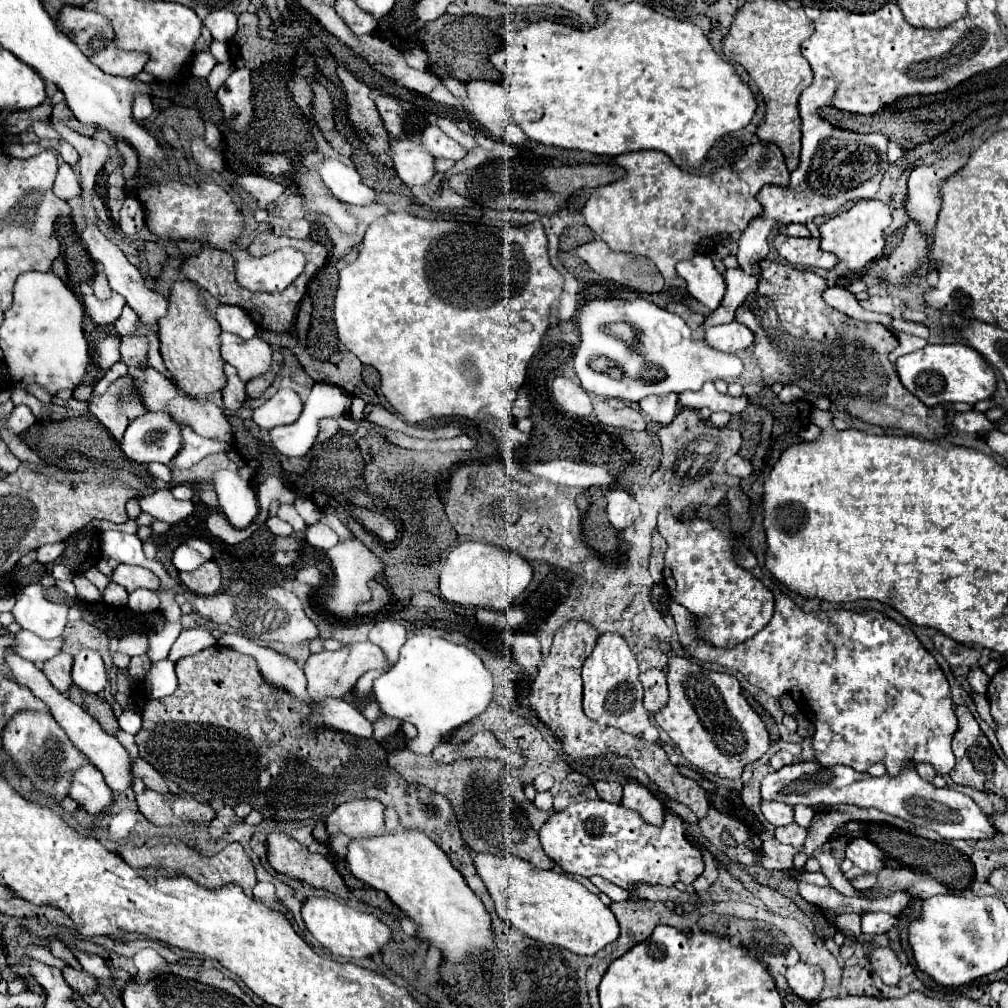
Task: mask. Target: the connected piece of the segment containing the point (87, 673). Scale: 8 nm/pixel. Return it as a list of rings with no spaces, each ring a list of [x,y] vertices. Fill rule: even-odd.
[[[82,650],[74,658],[72,666],[72,680],[78,688],[84,692],[98,694],[106,686],[106,672],[104,672],[104,662],[96,650]]]

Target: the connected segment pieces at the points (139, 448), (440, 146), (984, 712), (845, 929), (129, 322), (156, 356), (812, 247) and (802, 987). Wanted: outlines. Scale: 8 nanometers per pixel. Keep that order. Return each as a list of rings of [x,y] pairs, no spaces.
[[[146,412],[130,422],[120,446],[132,462],[168,464],[182,446],[180,426],[164,412]]]
[[[426,126],[420,132],[420,144],[430,152],[434,158],[450,158],[460,160],[466,156],[466,150],[456,144],[450,136],[446,136],[438,126]]]
[[[972,692],[972,698],[974,698],[974,704],[976,704],[976,710],[978,710],[980,718],[992,728],[992,726],[994,726],[994,720],[992,720],[992,716],[990,716],[990,704],[988,704],[988,698],[986,698],[984,694],[976,694],[976,692]]]
[[[851,913],[851,914],[840,914],[836,919],[836,927],[838,930],[842,932],[842,934],[846,934],[846,936],[850,936],[850,938],[860,938],[861,931],[861,916]]]
[[[124,306],[120,318],[114,322],[114,328],[116,328],[116,332],[118,332],[120,336],[128,336],[128,334],[132,334],[132,332],[138,328],[138,324],[136,324],[136,314],[134,314],[134,310],[132,310],[130,306]]]
[[[148,334],[150,336],[150,352],[148,352],[148,360],[150,360],[150,364],[158,370],[158,372],[162,372],[166,378],[170,378],[172,380],[172,376],[170,376],[170,372],[166,370],[166,366],[164,366],[164,360],[162,360],[162,356],[160,356],[160,344],[158,344],[158,336],[156,334]]]
[[[778,234],[774,240],[774,248],[790,264],[814,266],[814,268],[824,268],[824,270],[832,270],[838,264],[836,256],[820,250],[818,238],[790,238],[790,236]]]
[[[798,962],[796,966],[788,968],[786,982],[794,996],[798,996],[804,1002],[814,1002],[824,988],[822,970],[818,966],[810,966],[804,962]]]

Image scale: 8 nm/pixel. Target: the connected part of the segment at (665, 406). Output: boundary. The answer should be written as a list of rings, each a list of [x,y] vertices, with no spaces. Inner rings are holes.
[[[676,394],[648,396],[648,398],[640,400],[640,412],[650,416],[660,426],[666,426],[668,422],[672,422],[678,410],[680,410],[680,406],[678,406],[678,396]]]

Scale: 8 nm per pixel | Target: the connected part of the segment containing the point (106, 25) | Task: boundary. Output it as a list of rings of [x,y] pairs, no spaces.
[[[64,6],[58,14],[56,26],[60,28],[60,32],[64,32],[86,56],[92,64],[96,64],[100,70],[104,70],[106,74],[112,76],[124,76],[124,78],[134,78],[138,72],[142,72],[144,64],[148,62],[148,54],[144,52],[124,52],[118,50],[114,46],[114,30],[110,26],[110,22],[96,14],[94,10],[84,10],[84,8],[72,8],[72,6]]]

